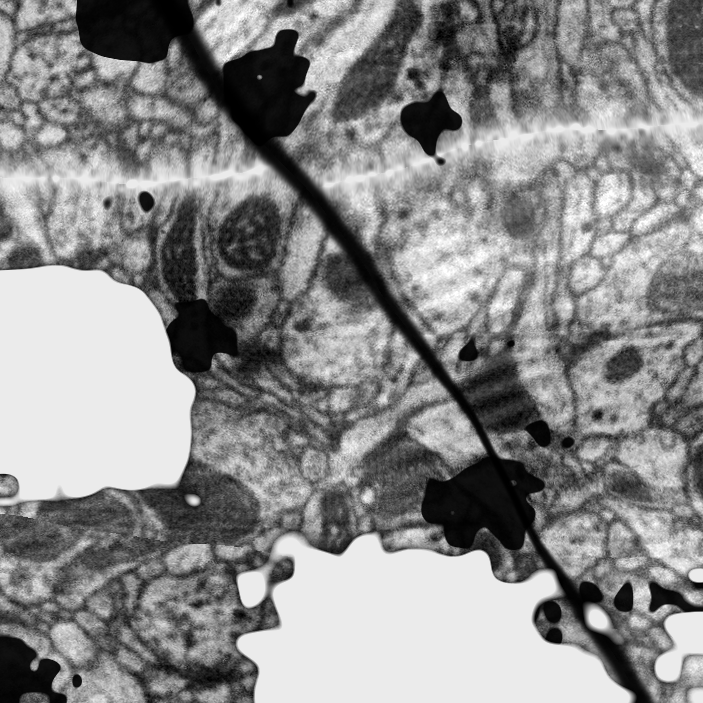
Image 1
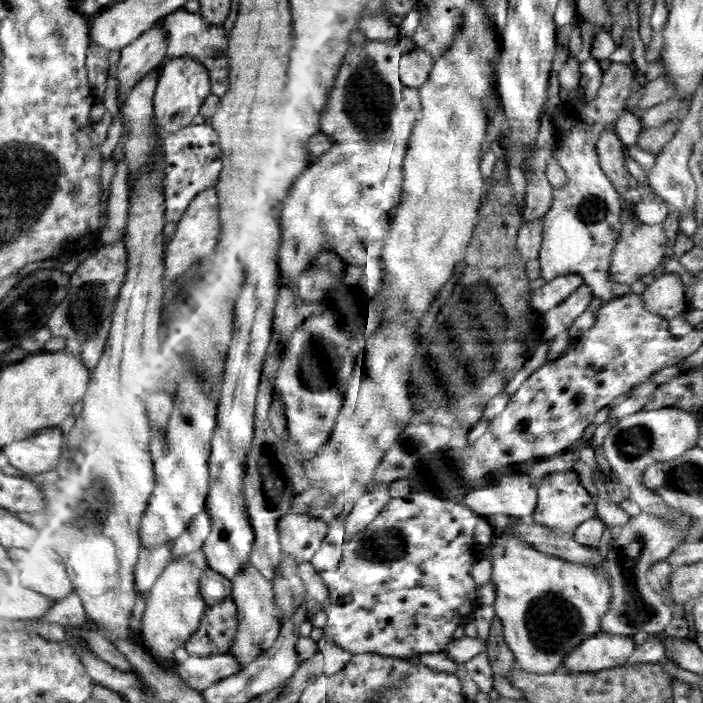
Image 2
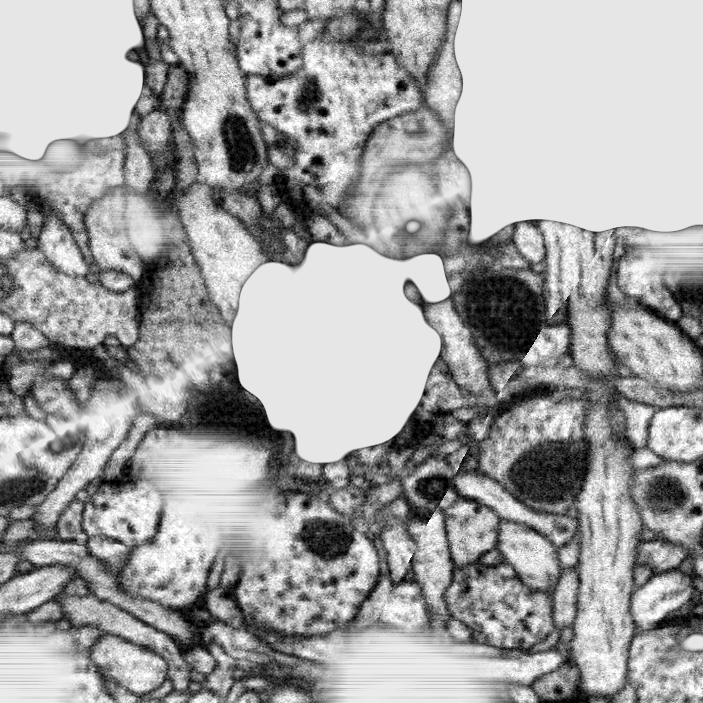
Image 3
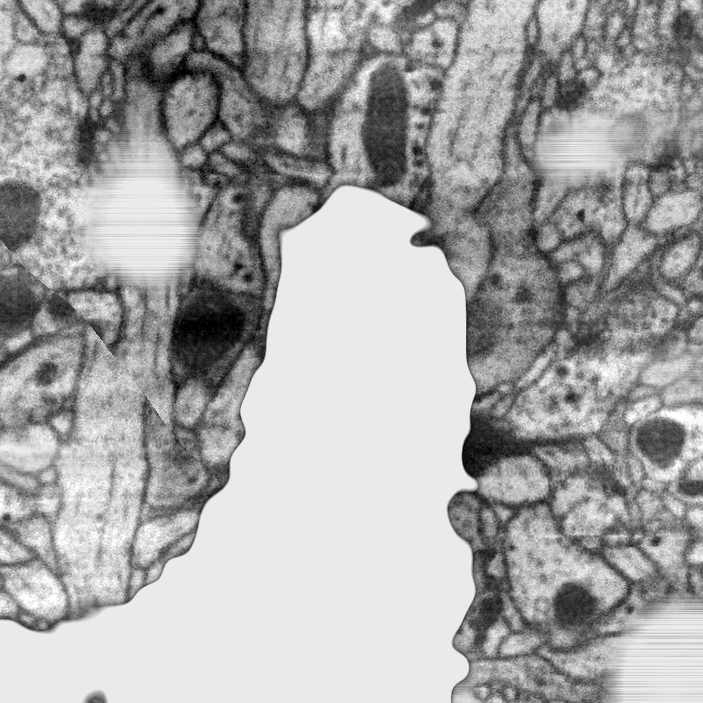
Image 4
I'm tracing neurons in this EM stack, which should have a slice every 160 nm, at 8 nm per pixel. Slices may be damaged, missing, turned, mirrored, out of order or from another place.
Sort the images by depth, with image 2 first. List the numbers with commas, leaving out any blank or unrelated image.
2, 4, 3, 1

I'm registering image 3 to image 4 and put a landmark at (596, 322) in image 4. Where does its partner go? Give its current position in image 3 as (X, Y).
(100, 332)

